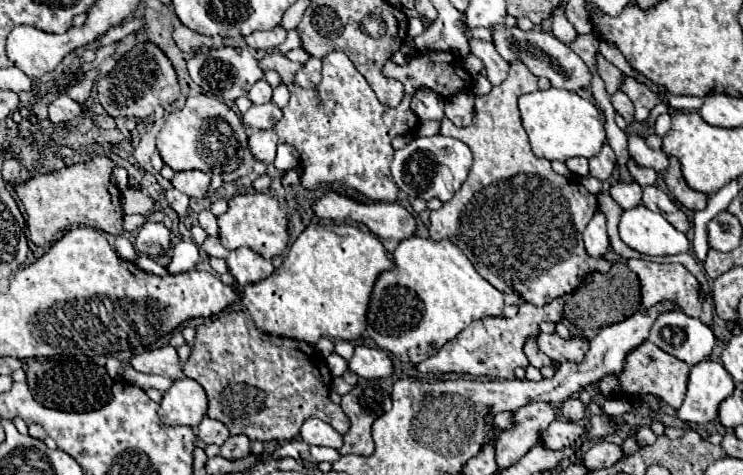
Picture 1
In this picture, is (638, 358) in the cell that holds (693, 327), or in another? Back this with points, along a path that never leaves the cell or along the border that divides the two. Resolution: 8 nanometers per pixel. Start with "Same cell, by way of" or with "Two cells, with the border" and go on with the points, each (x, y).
Two cells, with the border (649, 339), (658, 348), (675, 356), (678, 360), (682, 360), (682, 362), (691, 367)

